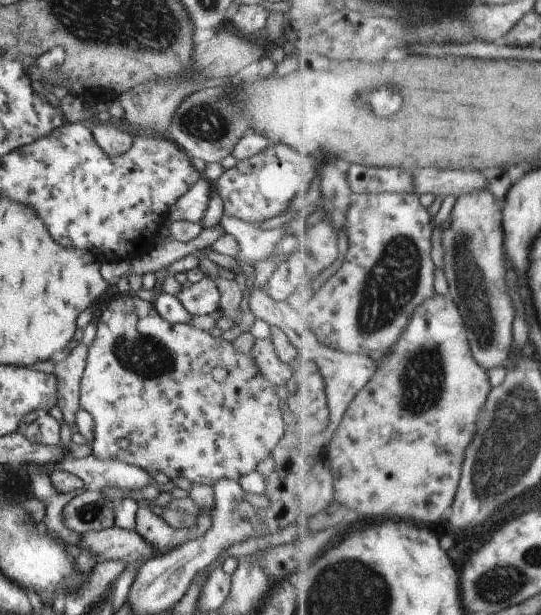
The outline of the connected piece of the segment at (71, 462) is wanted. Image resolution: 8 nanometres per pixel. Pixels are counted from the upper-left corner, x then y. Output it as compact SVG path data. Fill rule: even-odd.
M91 454L82 458L62 457L55 463L48 463L43 470L50 476L54 470L66 471L83 480L91 490L100 490L106 486L118 488L123 492L136 490L150 484L152 480L146 471L134 465L120 461L101 461Z

